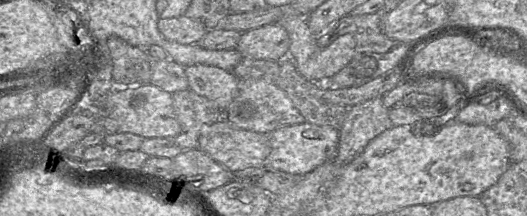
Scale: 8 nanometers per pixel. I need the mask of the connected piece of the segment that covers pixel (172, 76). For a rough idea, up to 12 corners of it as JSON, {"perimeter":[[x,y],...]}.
{"perimeter":[[151,60],[149,83],[170,94],[189,89],[185,68]]}

